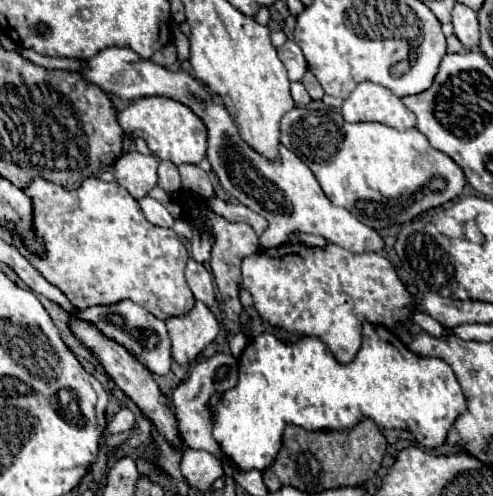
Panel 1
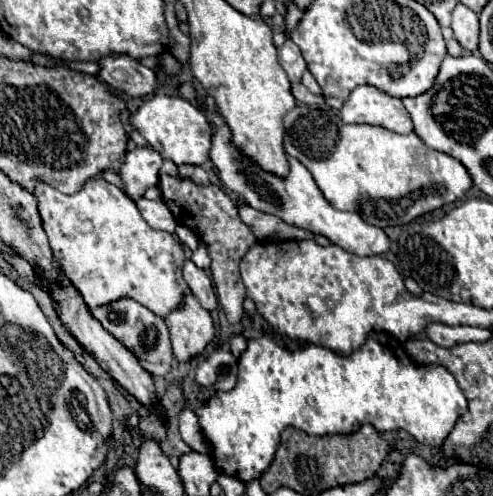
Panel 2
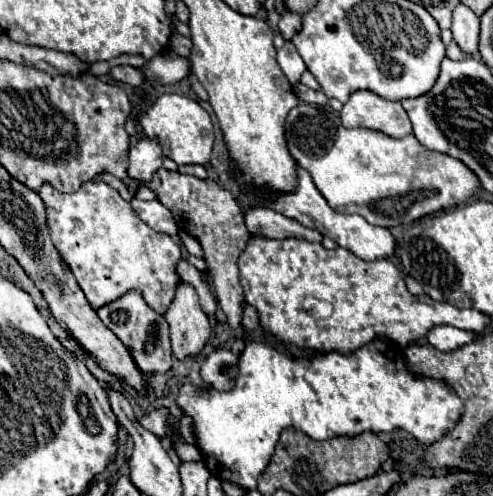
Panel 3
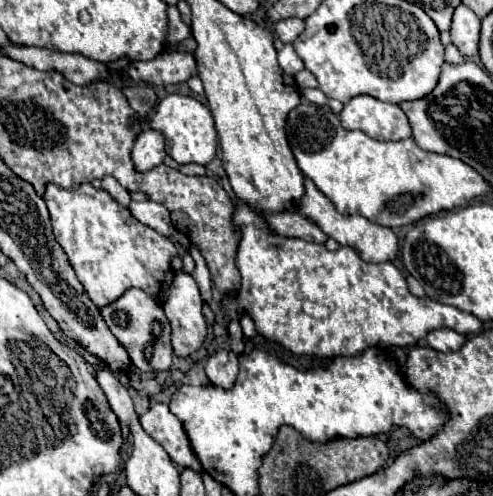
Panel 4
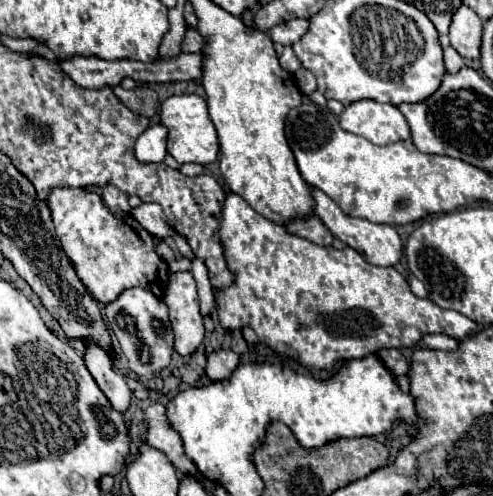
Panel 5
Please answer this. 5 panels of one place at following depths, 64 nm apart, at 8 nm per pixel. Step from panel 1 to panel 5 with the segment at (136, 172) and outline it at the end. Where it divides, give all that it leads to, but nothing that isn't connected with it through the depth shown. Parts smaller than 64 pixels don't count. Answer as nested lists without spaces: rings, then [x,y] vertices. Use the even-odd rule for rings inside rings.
[[[152,124],[136,140],[136,158],[140,162],[162,162],[166,156],[166,138],[168,128],[164,124]]]

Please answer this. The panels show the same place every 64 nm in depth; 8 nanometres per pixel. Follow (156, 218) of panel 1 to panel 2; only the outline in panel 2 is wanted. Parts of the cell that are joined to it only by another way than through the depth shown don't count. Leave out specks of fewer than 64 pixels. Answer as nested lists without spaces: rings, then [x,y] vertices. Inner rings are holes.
[[[138,198],[136,206],[142,214],[142,218],[154,228],[154,230],[164,230],[174,234],[176,228],[176,220],[170,214],[168,206],[162,200],[146,200],[146,198]]]

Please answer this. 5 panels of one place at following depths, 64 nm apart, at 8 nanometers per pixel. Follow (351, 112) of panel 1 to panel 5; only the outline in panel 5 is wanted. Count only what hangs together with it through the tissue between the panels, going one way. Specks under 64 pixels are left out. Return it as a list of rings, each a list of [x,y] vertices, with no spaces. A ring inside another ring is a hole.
[[[358,100],[346,106],[340,114],[340,126],[376,146],[410,138],[410,128],[402,112],[392,104],[380,104],[376,100]]]

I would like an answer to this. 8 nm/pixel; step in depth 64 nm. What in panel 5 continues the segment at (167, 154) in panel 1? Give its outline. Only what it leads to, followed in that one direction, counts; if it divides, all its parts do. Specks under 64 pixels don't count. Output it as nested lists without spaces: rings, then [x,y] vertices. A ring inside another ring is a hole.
[[[182,94],[170,96],[160,106],[160,122],[170,130],[168,134],[168,154],[172,154],[180,164],[196,162],[196,164],[210,164],[218,158],[218,136],[216,128],[208,116],[206,100],[198,94]]]

